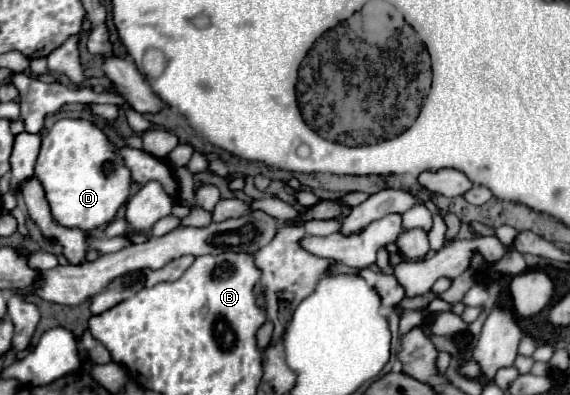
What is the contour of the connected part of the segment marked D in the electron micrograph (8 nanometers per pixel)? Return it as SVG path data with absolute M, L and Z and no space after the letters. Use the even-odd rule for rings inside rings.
M68 118L58 120L58 122L52 126L52 130L46 132L46 134L42 136L42 148L40 148L40 154L38 154L38 160L36 160L36 170L34 170L34 174L36 174L36 178L38 178L38 180L42 182L42 186L44 186L44 192L46 192L46 200L48 200L48 204L50 204L52 218L54 218L60 226L66 226L66 228L80 228L82 232L92 232L92 230L96 230L96 228L100 228L100 226L106 226L110 220L114 220L118 208L128 200L130 182L132 182L132 180L130 180L130 170L124 166L124 160L112 150L108 138L106 138L92 122L88 122L88 120L68 120Z

